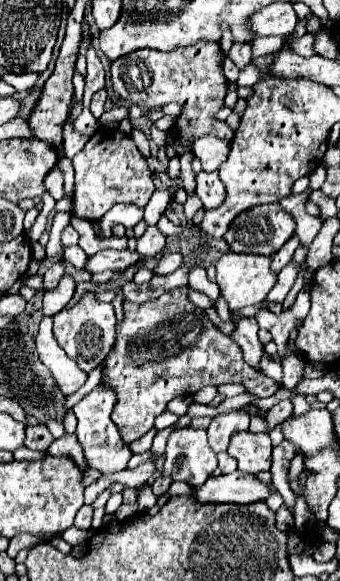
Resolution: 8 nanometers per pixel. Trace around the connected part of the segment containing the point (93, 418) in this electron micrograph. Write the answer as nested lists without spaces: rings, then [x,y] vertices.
[[[98,384],[92,392],[88,392],[72,410],[78,418],[76,436],[80,446],[84,448],[84,458],[90,468],[102,472],[102,474],[114,474],[126,468],[126,462],[132,456],[130,446],[118,436],[118,426],[112,422],[112,410],[118,402],[118,396],[114,396],[114,388],[106,388],[106,384]]]

